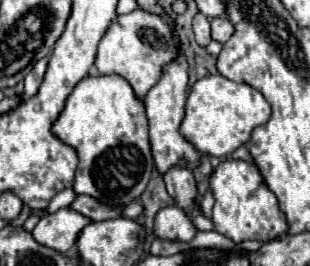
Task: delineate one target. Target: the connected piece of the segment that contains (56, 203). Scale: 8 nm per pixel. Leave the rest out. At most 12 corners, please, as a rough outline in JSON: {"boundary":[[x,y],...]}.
{"boundary":[[72,188],[57,193],[47,212],[54,213],[69,206],[77,194]]}

